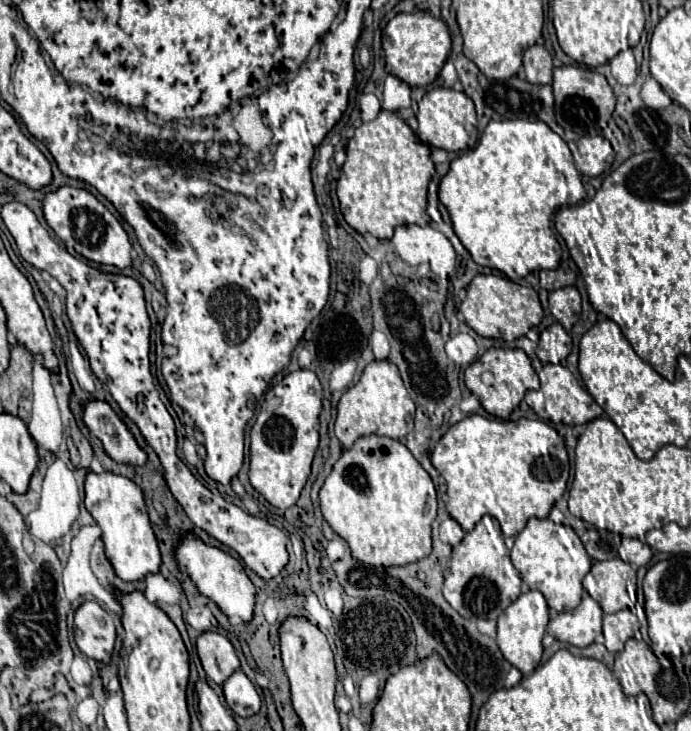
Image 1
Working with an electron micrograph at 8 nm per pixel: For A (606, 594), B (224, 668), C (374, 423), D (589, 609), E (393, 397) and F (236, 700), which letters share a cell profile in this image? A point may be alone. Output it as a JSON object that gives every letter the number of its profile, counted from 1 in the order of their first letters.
{"A":1,"B":2,"C":3,"D":4,"E":3,"F":5}

